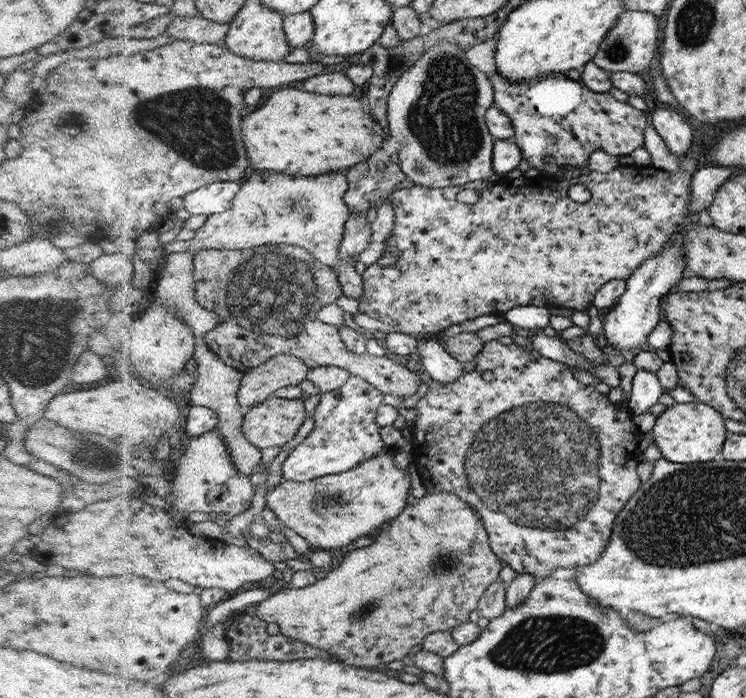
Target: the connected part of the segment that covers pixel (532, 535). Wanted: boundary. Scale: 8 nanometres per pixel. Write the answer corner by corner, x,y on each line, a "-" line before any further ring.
490,340
476,356
476,362
477,365
472,372
465,372
451,384
430,378
428,391
414,407
417,410
418,419
414,420
412,427
411,460
419,472
424,487
427,488
428,493
457,494
470,503
470,506
475,507
490,535
491,549
499,555
504,564
513,567
519,574
528,573
543,578
549,576
556,568
574,568
574,566
586,566
596,562
611,540
615,518
642,485
637,473
638,460
642,453
636,452
638,434
636,434
636,426
628,422
626,408
610,402
606,396
602,396
602,393
592,390
590,385
580,384
574,378
574,369
580,371
577,366
550,360
532,348
514,343
504,346
498,340

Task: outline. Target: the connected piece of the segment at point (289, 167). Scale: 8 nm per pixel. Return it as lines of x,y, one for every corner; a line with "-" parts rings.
286,87
272,94
262,110
246,116
243,133
252,169
286,172
294,176
320,176
366,162
368,156
382,144
382,138
376,134
374,126
376,122
364,110
360,98
310,94
295,87

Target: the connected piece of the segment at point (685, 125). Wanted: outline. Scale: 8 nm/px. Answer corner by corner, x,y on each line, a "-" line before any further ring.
662,104
660,107
656,107
650,116
652,117
651,125
671,152
678,156
686,154
690,144
693,144
692,138
694,138
688,119
683,114
678,114
673,108
665,107

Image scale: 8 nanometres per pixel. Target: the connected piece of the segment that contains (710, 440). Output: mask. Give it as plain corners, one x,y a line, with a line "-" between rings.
696,400
666,407
665,411
657,416
651,432
662,454
661,458
687,465
716,459
722,444
727,442
724,418
720,411
716,412
715,407

